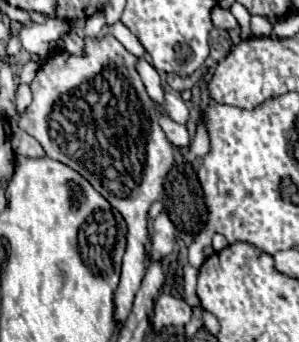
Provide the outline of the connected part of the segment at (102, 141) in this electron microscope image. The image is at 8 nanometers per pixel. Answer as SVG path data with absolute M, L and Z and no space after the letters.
M84 37L84 55L74 55L68 51L52 51L44 65L38 69L32 87L32 103L18 113L18 127L30 133L46 151L48 157L56 161L64 161L72 169L76 169L90 185L114 207L122 213L128 235L126 235L126 253L122 261L120 283L114 291L114 321L124 325L134 295L140 287L140 281L146 273L148 261L148 209L150 205L162 197L164 179L174 167L174 149L158 125L158 107L148 97L144 83L136 71L138 57L134 57L116 37Z

